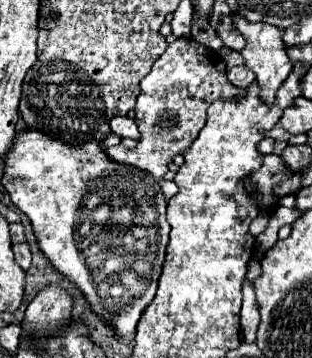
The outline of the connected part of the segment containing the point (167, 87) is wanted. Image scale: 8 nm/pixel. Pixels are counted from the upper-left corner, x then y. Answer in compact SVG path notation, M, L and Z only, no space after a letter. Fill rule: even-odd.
M177 38L171 42L155 60L151 72L141 80L139 88L141 92L137 96L135 122L141 138L137 146L131 150L119 144L105 148L105 154L113 162L153 174L155 180L163 180L165 172L169 170L169 162L177 154L185 154L185 150L193 144L199 130L207 122L207 108L215 100L241 100L247 94L245 88L229 82L225 60L193 38Z

